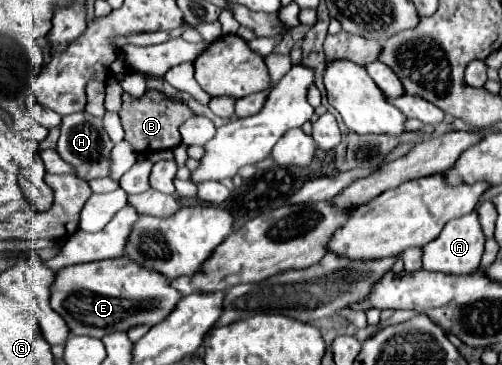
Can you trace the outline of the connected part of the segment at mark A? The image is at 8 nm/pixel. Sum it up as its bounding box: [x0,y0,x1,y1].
[422,211,486,275]

